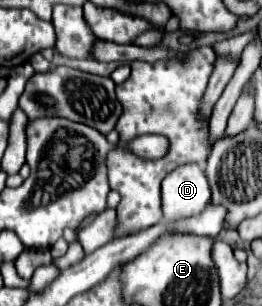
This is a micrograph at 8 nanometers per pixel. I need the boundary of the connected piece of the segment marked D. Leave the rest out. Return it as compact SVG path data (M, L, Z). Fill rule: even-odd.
M184 164L162 180L164 220L180 220L198 214L210 202L208 176L198 164Z

